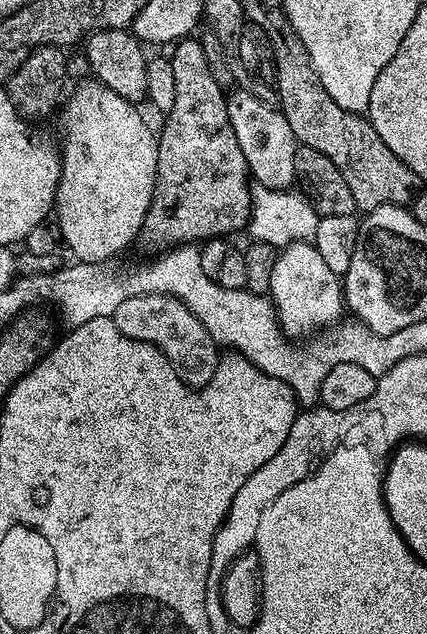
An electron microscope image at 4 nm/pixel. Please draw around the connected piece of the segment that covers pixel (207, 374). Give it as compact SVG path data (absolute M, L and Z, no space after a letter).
M167 293L130 297L121 303L121 307L117 307L113 320L121 335L157 346L175 368L175 374L191 388L201 389L213 379L219 366L220 346L215 344L209 331L205 331L201 319L197 319L197 315L193 315L193 311L189 311L189 307L177 298Z

